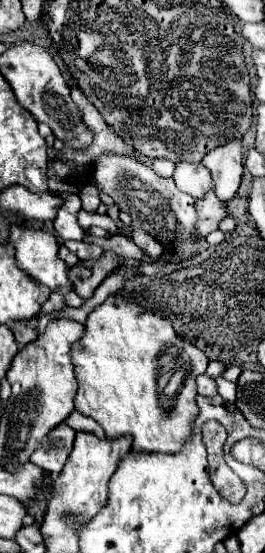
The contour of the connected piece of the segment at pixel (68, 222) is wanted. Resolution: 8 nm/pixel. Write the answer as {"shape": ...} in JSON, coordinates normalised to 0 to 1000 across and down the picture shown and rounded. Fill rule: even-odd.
{"shape":[[[230,351],[238,373],[223,376],[215,394],[200,398],[200,412],[223,430],[313,430],[328,416],[291,405],[291,380],[306,376],[306,362],[291,351]]]}

